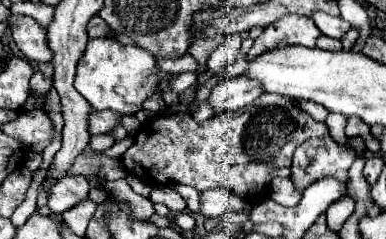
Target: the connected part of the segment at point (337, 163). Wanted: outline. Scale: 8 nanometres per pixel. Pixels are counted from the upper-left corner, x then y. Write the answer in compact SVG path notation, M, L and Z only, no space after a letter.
M324 135L322 139L312 137L294 151L290 181L300 193L318 177L332 175L340 181L346 181L348 169L355 158L356 154L352 149L336 143L330 135Z

